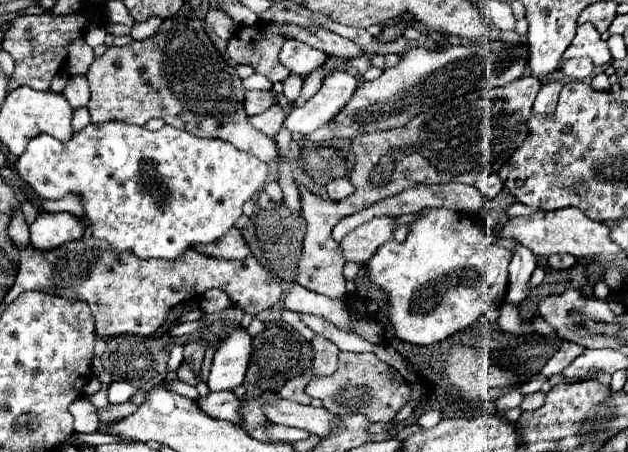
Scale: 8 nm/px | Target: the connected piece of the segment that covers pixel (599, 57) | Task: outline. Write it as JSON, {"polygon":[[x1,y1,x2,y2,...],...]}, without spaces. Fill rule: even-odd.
{"polygon":[[590,22,578,26,578,32,572,44,564,52,564,60,582,58,582,56,588,56,594,62,594,66,604,66,612,60,608,44,600,38,600,34,596,32,596,28]]}

